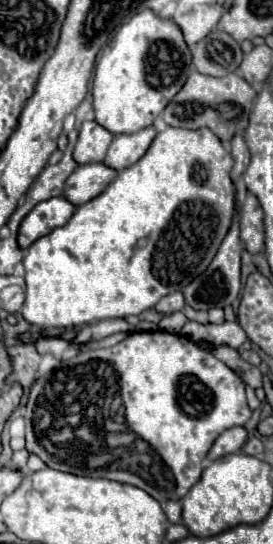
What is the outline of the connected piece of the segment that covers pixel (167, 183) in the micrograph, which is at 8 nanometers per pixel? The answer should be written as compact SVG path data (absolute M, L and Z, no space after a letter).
M166 127L160 131L154 141L150 143L146 155L134 163L132 167L126 167L118 171L116 179L92 201L76 207L72 219L64 225L54 229L50 235L40 237L34 241L24 257L24 269L26 269L26 301L22 307L22 317L36 325L36 327L82 327L92 321L102 321L102 319L112 319L112 317L126 317L126 315L138 315L146 309L152 309L164 295L182 291L188 283L192 283L198 275L206 271L206 267L212 263L214 255L218 253L218 247L222 245L234 213L236 213L236 185L230 179L234 159L228 153L228 149L220 143L220 139L210 131L210 129L184 129L184 127Z

